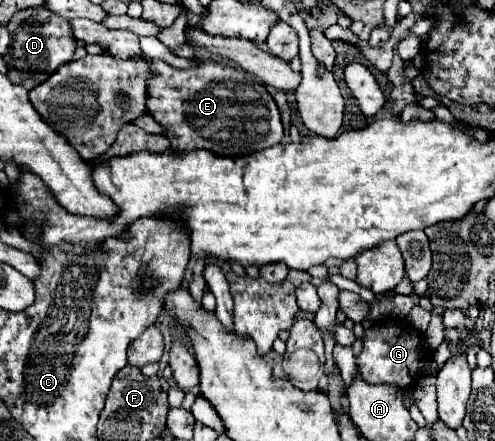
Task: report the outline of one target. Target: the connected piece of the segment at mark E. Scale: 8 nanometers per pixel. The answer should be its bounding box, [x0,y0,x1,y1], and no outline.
[147,58,283,156]

